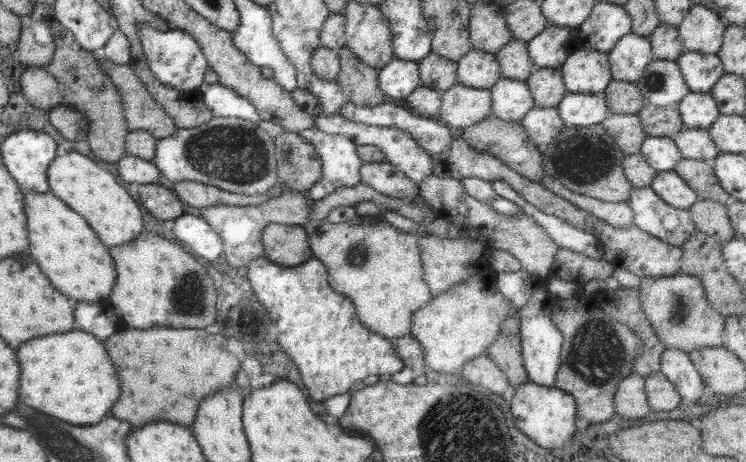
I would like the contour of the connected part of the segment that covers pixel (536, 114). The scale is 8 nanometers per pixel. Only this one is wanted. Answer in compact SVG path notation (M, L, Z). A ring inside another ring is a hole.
M534 106L525 113L519 123L527 130L529 140L539 148L549 144L564 127L556 107L541 108Z

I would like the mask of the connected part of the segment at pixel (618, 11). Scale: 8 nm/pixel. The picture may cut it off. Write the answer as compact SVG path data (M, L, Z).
M595 2L589 16L575 34L596 52L609 53L617 41L630 32L631 19L622 5Z

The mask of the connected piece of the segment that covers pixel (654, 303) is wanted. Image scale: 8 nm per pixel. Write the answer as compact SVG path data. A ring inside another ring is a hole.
M684 273L662 278L644 277L639 282L639 302L647 326L665 349L679 349L688 353L703 347L722 346L727 319L712 310L704 288L696 277Z

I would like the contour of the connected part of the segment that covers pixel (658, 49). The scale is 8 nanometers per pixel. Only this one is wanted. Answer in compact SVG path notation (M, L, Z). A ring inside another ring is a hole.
M659 24L647 39L654 59L676 62L685 51L675 26Z

